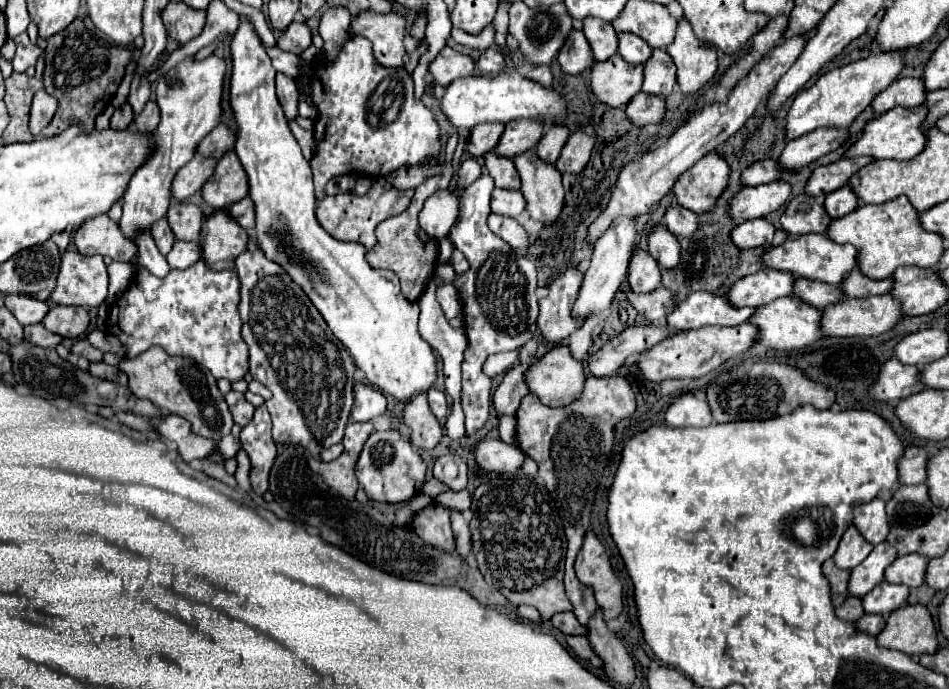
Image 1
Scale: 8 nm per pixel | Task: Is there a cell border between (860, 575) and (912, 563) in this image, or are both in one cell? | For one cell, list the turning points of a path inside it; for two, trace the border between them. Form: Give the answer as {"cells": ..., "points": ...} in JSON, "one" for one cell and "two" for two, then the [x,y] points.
{"cells":"two","points":[[884,581],[885,570],[898,558],[898,556]]}

